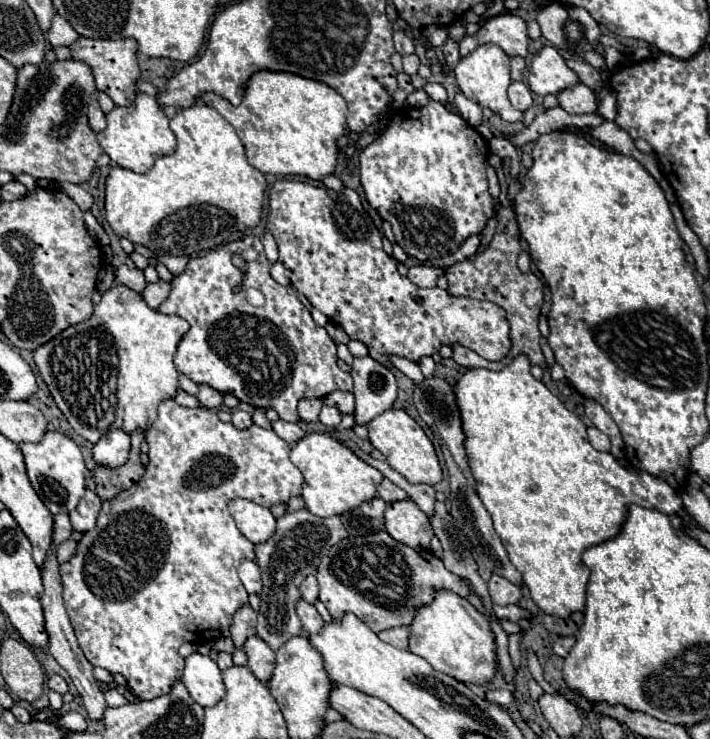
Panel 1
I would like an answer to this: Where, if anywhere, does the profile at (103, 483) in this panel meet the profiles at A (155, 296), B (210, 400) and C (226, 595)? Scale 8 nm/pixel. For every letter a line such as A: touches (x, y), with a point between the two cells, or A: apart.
A: apart
B: apart
C: touches (127, 488)

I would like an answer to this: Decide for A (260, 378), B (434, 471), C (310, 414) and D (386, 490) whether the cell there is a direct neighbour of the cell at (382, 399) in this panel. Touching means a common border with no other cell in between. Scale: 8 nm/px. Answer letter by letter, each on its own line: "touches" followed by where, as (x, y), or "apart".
A: touches (352, 381)
B: touches (379, 414)
C: apart
D: apart

